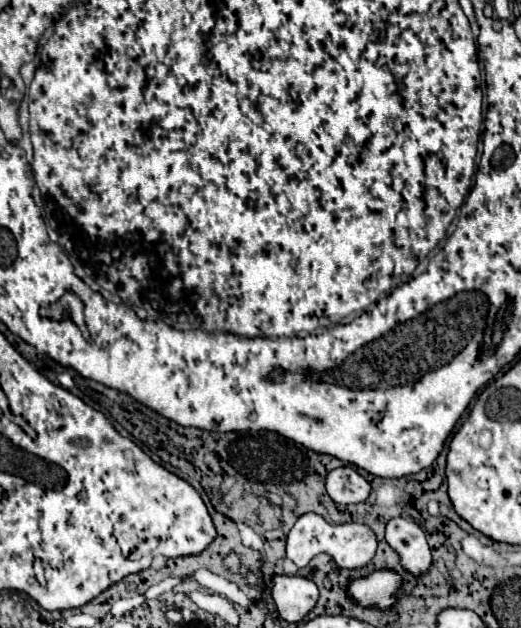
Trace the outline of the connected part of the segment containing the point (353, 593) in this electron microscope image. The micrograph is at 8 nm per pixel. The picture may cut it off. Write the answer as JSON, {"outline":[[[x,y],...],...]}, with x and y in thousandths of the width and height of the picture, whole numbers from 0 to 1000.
{"outline":[[[720,909],[701,922],[670,928],[666,944],[697,967],[750,967],[758,960],[754,944],[770,935],[770,922],[758,909]]]}

